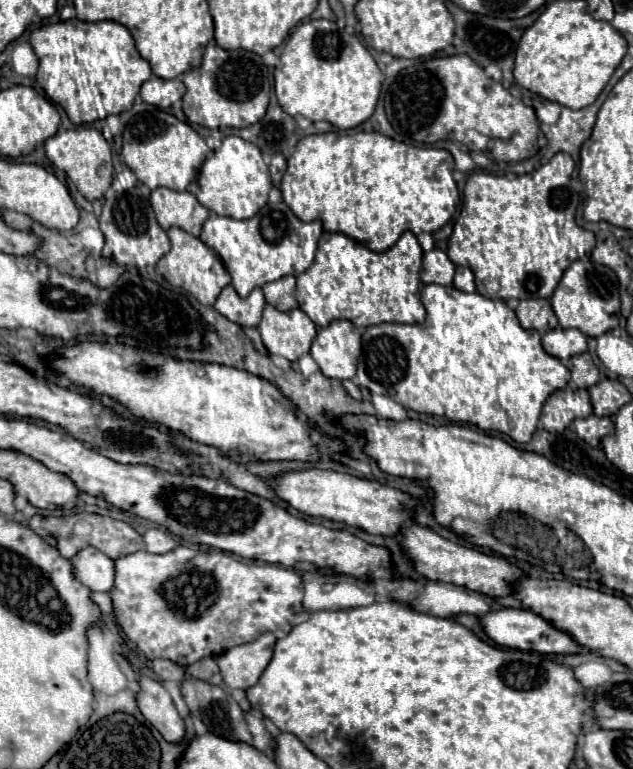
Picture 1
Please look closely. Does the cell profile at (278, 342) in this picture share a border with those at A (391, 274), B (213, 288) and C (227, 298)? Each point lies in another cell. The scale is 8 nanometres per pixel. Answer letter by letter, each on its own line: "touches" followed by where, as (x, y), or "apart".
A: touches (308, 316)
B: apart
C: touches (261, 315)

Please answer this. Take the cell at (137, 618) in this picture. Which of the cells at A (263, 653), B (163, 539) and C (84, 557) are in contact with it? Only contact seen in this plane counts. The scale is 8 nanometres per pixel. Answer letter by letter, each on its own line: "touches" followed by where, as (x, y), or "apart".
A: touches (249, 641)
B: touches (160, 553)
C: touches (113, 576)

